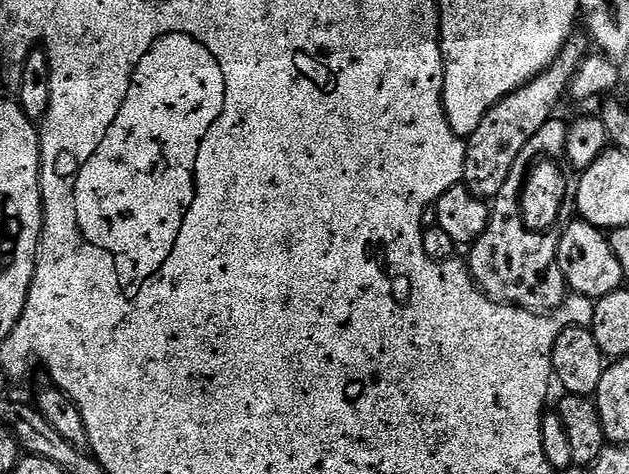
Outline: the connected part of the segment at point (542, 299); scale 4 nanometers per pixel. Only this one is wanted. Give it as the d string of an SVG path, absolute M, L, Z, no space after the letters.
M554 119L531 135L531 143L519 151L519 159L515 159L515 167L511 167L507 183L503 183L503 191L499 191L499 195L491 202L487 231L483 231L483 235L479 235L479 239L468 250L469 275L477 288L492 301L502 301L504 305L516 305L518 309L546 315L565 304L567 286L557 262L559 236L553 231L537 233L528 229L521 217L521 193L534 162L562 156L566 132L566 122Z

